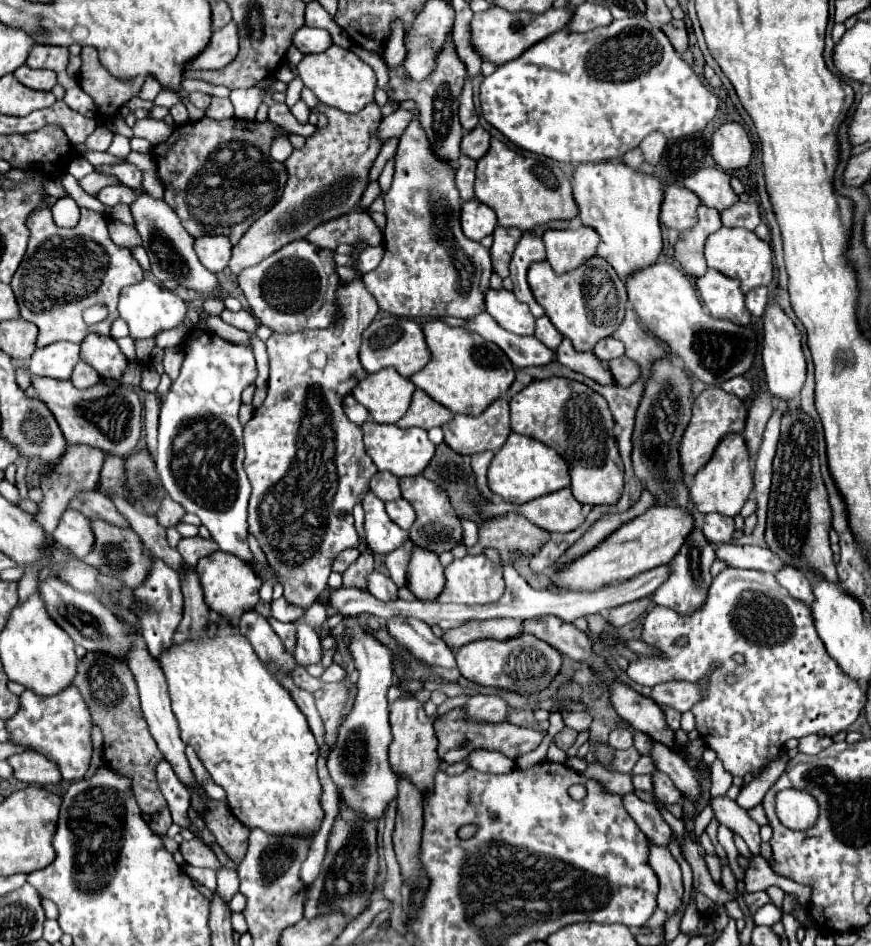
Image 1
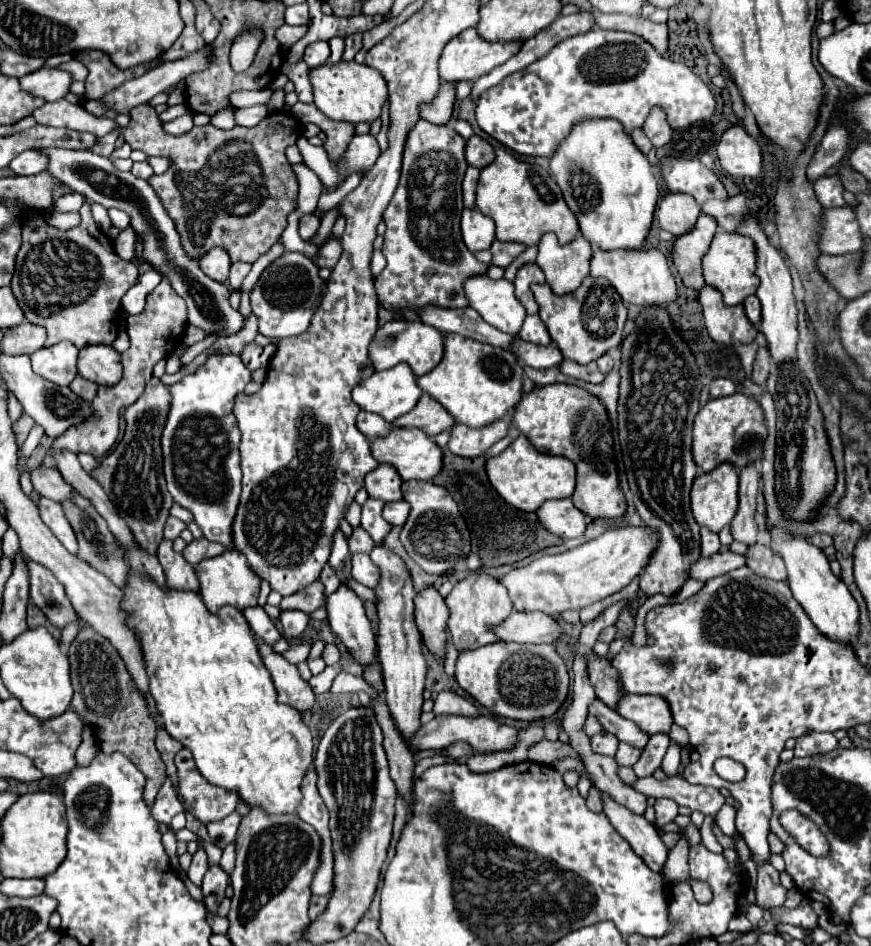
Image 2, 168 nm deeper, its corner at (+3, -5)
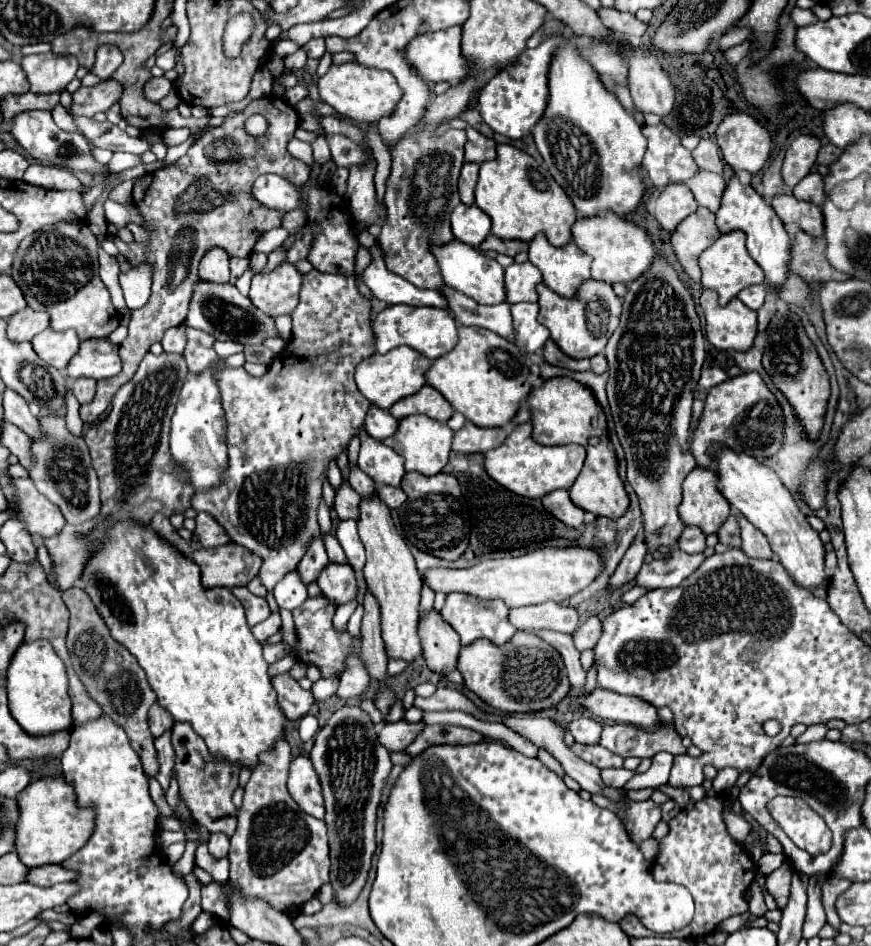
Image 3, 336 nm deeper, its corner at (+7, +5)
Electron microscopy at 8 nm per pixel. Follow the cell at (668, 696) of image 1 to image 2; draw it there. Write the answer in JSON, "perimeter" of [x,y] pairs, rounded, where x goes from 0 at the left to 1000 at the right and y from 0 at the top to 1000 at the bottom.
{"perimeter":[[[716,734],[710,740],[707,753],[714,759],[726,761],[744,778],[755,776],[755,774],[762,774],[765,776],[769,772],[769,767],[772,767],[769,748],[755,736]]]}

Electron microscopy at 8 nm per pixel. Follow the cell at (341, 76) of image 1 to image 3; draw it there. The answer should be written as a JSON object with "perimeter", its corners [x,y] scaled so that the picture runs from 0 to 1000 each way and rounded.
{"perimeter":[[[409,63],[395,66],[395,68],[381,68],[377,76],[365,85],[365,97],[367,97],[367,104],[374,110],[379,110],[388,121],[411,131],[434,129],[439,123],[445,123],[455,114],[457,106],[462,104],[462,95],[448,76],[434,74],[434,72],[432,74],[420,72]]]}

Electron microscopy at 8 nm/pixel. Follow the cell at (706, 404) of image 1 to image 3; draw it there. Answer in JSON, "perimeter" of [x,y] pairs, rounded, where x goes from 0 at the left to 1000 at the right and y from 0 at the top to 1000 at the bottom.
{"perimeter":[[[870,393],[850,395],[822,410],[813,412],[806,440],[794,455],[792,476],[804,495],[815,495],[815,469],[834,469],[843,478],[861,478],[861,482],[882,484],[893,478],[898,463],[898,433],[889,416],[879,410]]]}

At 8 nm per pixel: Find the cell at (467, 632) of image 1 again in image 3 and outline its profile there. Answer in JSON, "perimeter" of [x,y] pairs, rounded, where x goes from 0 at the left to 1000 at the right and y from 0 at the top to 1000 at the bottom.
{"perimeter":[[[627,636],[618,641],[588,643],[586,660],[590,660],[592,666],[604,666],[604,668],[629,664],[636,668],[657,670],[664,664],[664,647],[657,641],[643,641],[638,636]]]}

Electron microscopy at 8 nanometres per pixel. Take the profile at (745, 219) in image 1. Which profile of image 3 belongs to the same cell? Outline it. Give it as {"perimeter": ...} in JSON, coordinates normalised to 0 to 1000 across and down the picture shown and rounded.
{"perimeter":[[[804,180],[797,188],[792,188],[788,192],[788,197],[794,201],[794,205],[804,218],[813,220],[815,224],[824,224],[829,203],[834,199],[834,190],[827,184]]]}

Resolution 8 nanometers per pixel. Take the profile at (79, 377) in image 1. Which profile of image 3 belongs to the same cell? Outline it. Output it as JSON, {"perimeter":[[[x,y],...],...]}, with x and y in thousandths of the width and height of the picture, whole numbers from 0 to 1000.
{"perimeter":[[[85,400],[80,404],[80,412],[85,412],[85,419],[90,421],[92,427],[99,427],[108,421],[108,414],[110,414],[110,402],[103,402],[103,400]]]}

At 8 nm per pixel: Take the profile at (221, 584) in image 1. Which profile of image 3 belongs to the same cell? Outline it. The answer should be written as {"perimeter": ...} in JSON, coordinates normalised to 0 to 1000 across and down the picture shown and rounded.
{"perimeter":[[[262,573],[243,581],[225,581],[220,592],[230,598],[234,622],[282,619],[296,609],[301,592],[282,579]]]}

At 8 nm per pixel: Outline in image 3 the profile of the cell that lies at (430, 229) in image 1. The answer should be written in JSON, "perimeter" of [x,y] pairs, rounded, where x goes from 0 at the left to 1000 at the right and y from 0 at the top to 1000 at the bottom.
{"perimeter":[[[478,135],[471,142],[466,142],[452,156],[450,156],[450,182],[443,192],[443,237],[439,237],[439,245],[434,249],[434,258],[441,264],[441,277],[448,288],[466,294],[480,304],[494,304],[507,309],[507,290],[503,288],[503,277],[498,275],[498,268],[494,266],[494,258],[512,258],[514,254],[521,254],[519,241],[517,241],[517,226],[526,218],[526,184],[533,173],[533,150],[535,140],[533,137],[512,137],[510,142],[501,142],[491,135]]]}

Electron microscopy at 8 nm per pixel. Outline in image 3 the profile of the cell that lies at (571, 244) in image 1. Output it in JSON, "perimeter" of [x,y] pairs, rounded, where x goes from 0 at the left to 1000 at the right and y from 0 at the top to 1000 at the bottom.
{"perimeter":[[[620,245],[608,254],[608,277],[622,288],[625,300],[648,315],[661,311],[664,300],[677,294],[677,271],[673,271],[657,254],[650,260],[634,260]]]}

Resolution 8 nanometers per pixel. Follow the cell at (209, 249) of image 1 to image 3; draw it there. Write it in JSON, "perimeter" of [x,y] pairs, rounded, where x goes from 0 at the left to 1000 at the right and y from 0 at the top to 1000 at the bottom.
{"perimeter":[[[243,262],[234,268],[230,275],[230,294],[239,298],[262,298],[264,283],[262,283],[262,271],[255,266],[255,262]]]}

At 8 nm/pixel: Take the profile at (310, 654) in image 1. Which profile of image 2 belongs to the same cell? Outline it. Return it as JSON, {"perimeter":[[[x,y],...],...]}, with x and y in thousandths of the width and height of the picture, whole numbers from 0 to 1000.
{"perimeter":[[[324,645],[321,649],[321,658],[326,664],[326,672],[328,674],[342,674],[349,664],[354,662],[354,649],[344,647],[344,645]]]}

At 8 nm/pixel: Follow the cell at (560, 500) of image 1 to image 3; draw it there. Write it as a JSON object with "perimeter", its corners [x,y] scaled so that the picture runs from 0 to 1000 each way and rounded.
{"perimeter":[[[636,518],[636,520],[627,522],[627,524],[622,526],[622,533],[625,533],[625,537],[627,537],[634,545],[638,545],[641,550],[645,550],[648,554],[652,554],[652,556],[657,556],[657,558],[664,558],[664,556],[670,554],[670,539],[664,537],[664,535],[654,529],[654,524],[652,524],[650,518]]]}

